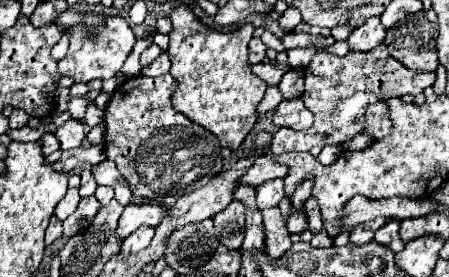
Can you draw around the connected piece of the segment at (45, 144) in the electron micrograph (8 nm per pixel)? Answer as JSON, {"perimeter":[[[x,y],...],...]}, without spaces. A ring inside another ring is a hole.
{"perimeter":[[[46,132],[46,134],[40,136],[38,142],[42,144],[42,154],[44,154],[44,156],[50,156],[52,152],[58,150],[58,140],[56,140],[54,134],[48,134],[48,132]]]}

